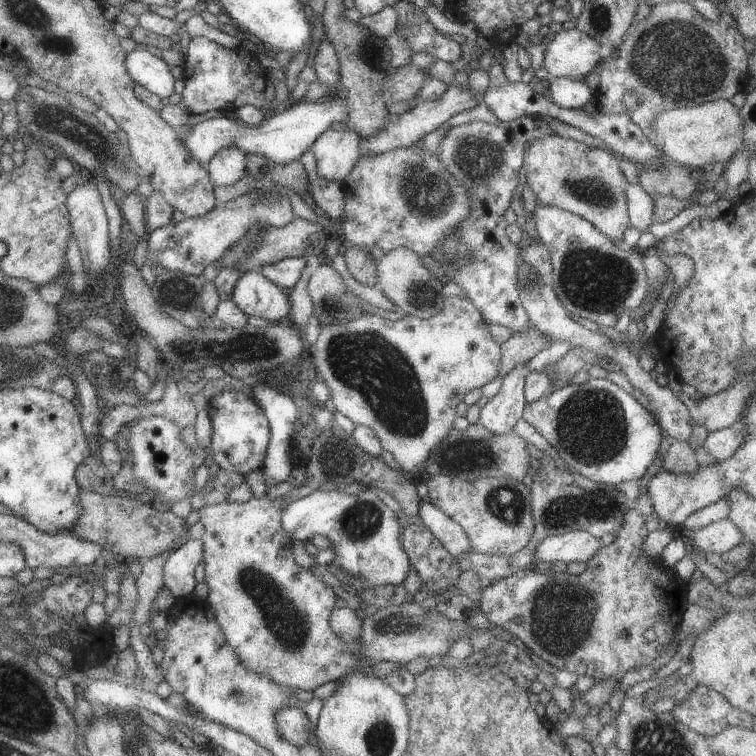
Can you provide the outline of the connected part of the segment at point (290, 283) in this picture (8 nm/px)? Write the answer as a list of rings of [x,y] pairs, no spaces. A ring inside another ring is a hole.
[[[287,257],[273,264],[264,264],[259,271],[278,287],[293,288],[302,277],[302,270],[308,260],[306,257]]]

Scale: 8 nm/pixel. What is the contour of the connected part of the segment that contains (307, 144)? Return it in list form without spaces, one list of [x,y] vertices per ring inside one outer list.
[[[334,95],[314,103],[302,99],[299,102],[293,102],[290,106],[286,104],[276,111],[272,118],[264,121],[260,126],[238,124],[238,122],[223,115],[222,118],[214,118],[194,124],[186,132],[186,136],[179,137],[180,142],[186,146],[186,150],[202,166],[206,166],[212,156],[218,150],[222,150],[224,146],[236,146],[242,152],[260,154],[260,156],[268,158],[270,163],[282,165],[299,160],[300,156],[306,154],[306,150],[311,148],[326,130],[331,129],[332,124],[335,122],[346,123],[347,121],[348,104],[346,104],[346,99]]]

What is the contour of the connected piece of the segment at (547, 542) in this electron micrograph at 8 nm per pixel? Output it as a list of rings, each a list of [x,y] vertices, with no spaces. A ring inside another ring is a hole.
[[[576,530],[564,535],[550,536],[536,544],[534,564],[539,562],[587,562],[603,548],[607,540],[594,538],[586,530]]]

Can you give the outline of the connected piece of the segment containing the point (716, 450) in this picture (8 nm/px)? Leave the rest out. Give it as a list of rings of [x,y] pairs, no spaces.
[[[738,420],[727,428],[709,432],[703,447],[717,461],[727,460],[746,440],[746,424]]]

